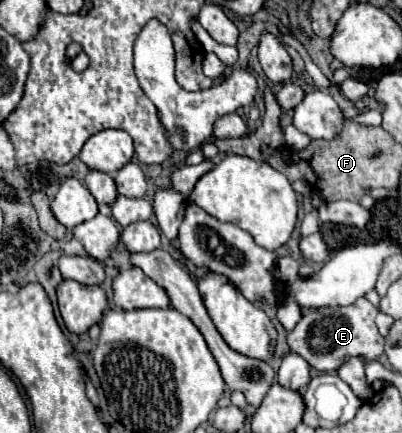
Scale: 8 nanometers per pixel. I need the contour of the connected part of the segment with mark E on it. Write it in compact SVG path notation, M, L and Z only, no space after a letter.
M360 297L348 307L310 309L288 333L288 345L300 357L308 359L308 365L320 373L338 371L340 365L350 357L374 361L384 353L384 337L378 333L378 327L374 323L376 315L378 309L366 297Z

